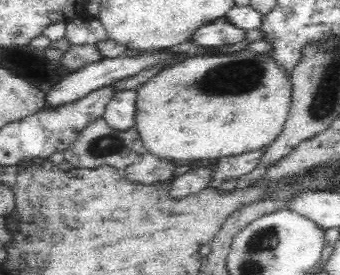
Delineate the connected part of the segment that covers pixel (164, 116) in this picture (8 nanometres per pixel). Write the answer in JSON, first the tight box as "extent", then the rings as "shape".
{"extent":[137,49,293,161],"shape":[[[243,49],[235,55],[191,57],[161,71],[137,91],[137,129],[141,133],[143,143],[163,159],[221,161],[223,157],[263,151],[265,147],[275,143],[291,115],[291,105],[293,73],[291,69],[283,67],[279,59],[273,57],[273,51],[255,53],[251,49]]]}

